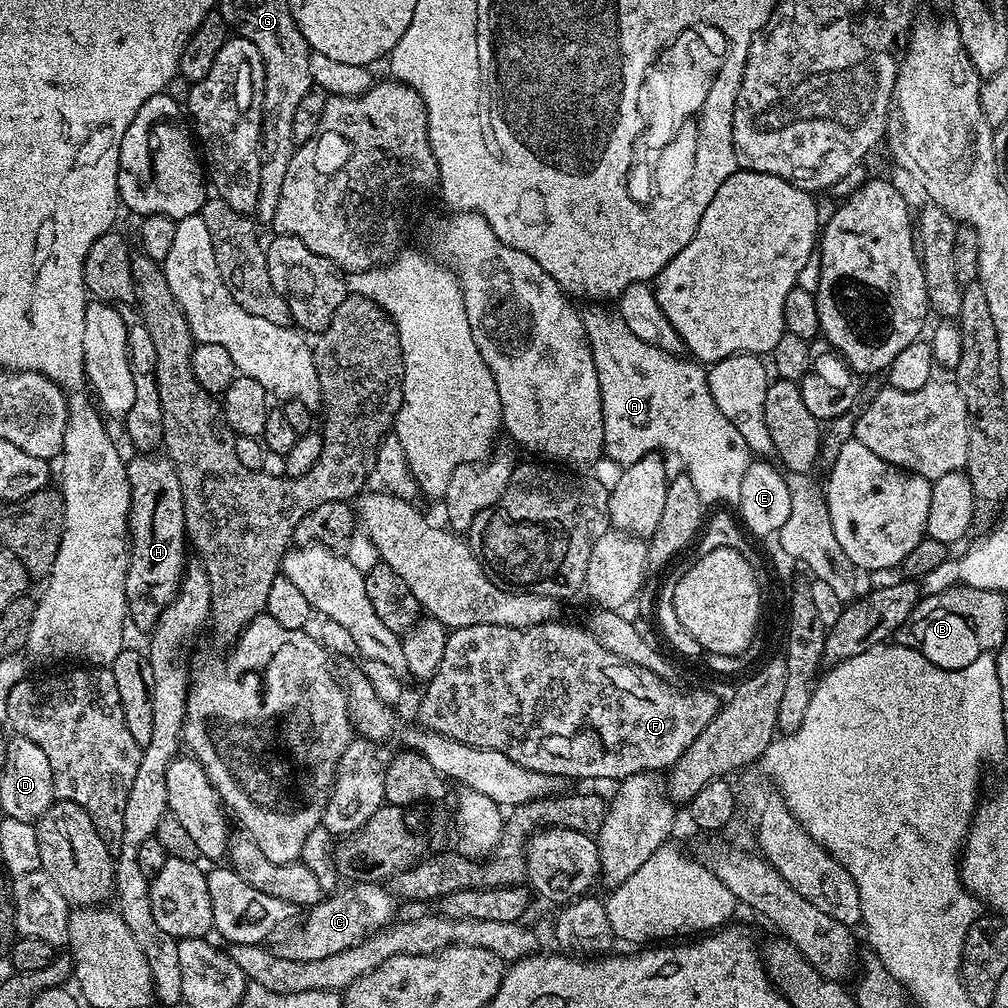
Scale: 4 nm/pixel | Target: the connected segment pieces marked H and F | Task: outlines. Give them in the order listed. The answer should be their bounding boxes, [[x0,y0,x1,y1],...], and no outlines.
[[126,454,186,629],[420,618,721,782]]

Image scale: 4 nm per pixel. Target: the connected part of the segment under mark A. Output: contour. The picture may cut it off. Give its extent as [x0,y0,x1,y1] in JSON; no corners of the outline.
[582,302,750,506]

